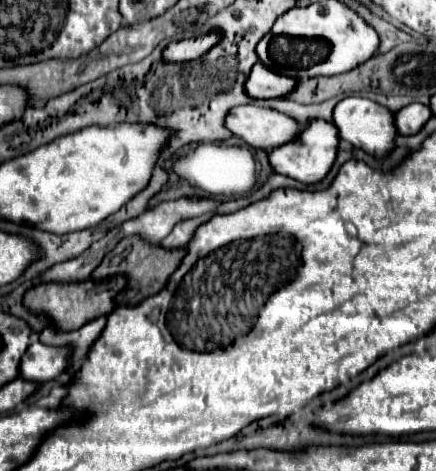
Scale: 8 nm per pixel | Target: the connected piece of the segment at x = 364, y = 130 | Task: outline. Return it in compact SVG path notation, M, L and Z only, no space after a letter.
M347 97L347 99L339 101L335 105L335 111L333 111L333 123L339 129L341 139L349 141L357 149L363 149L363 151L371 153L377 159L389 155L389 151L395 147L397 131L395 131L395 123L393 123L393 113L389 109L377 105L371 99Z

